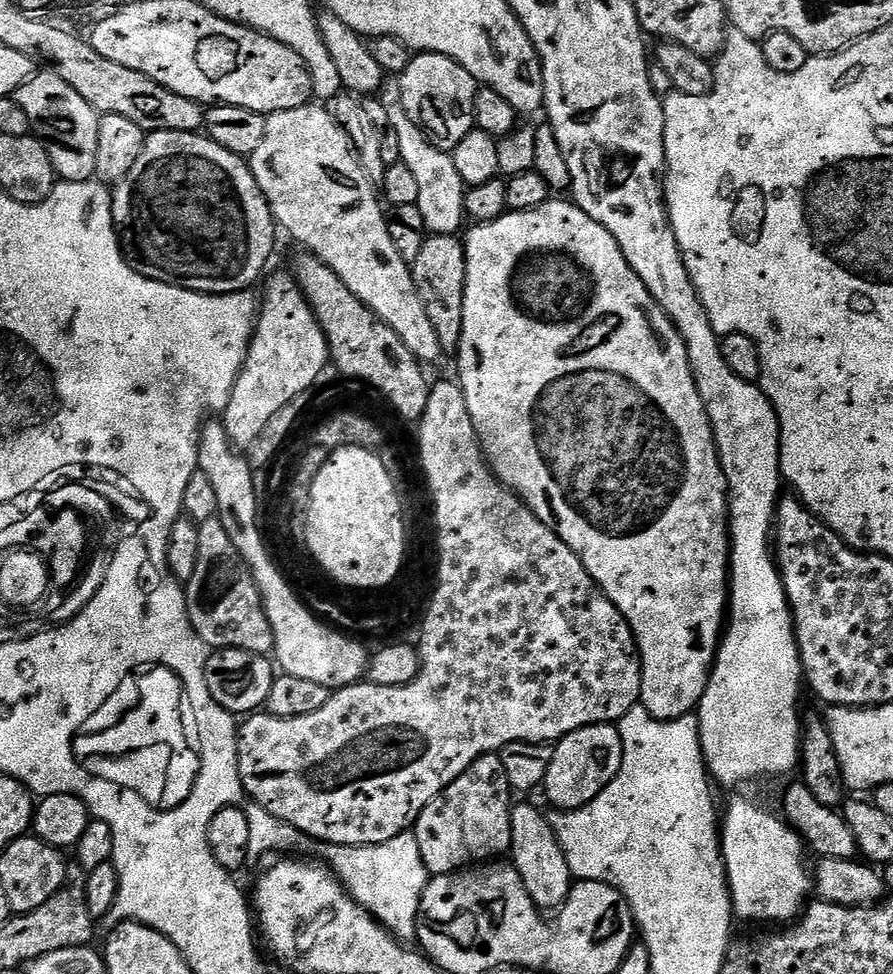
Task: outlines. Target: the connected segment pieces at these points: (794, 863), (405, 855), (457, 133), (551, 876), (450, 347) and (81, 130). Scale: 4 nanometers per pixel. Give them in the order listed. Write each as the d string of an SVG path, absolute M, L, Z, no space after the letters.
M752 800L734 801L722 816L720 848L724 852L732 910L739 919L741 916L768 924L764 926L780 926L799 917L813 891L814 876L810 864L804 861L804 841L783 815L775 816Z
M409 830L374 846L342 848L328 846L323 859L335 872L345 890L360 903L371 916L376 917L397 940L416 940L416 919L420 913L420 899L428 885L429 875L418 850L415 831Z
M422 52L413 55L410 66L399 77L406 114L428 136L429 142L438 150L451 153L474 130L476 122L476 93L478 85L475 78L458 62L442 54Z
M517 803L512 810L510 830L512 831L510 862L518 870L530 898L541 910L559 909L570 894L574 877L566 862L566 854L552 829L551 819L547 815L543 816L532 804Z
M429 235L422 246L422 254L410 266L416 293L422 298L426 318L438 334L438 342L445 353L455 353L462 338L462 302L466 290L466 258L464 245L456 236Z
M40 70L16 91L14 99L24 109L26 118L30 118L32 132L44 141L46 154L50 154L50 162L61 181L86 182L95 177L100 116L70 82L56 72Z

